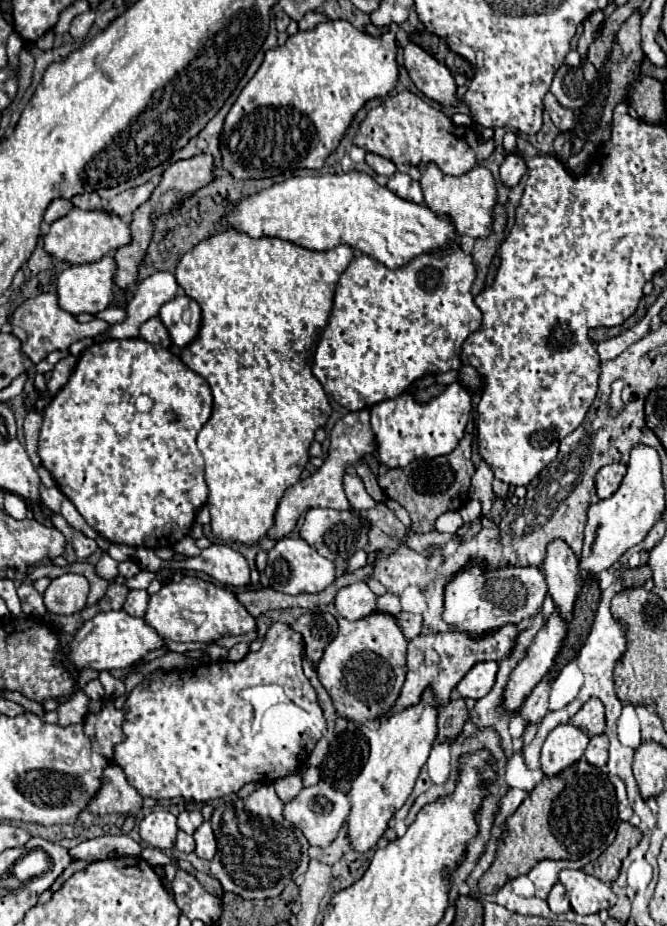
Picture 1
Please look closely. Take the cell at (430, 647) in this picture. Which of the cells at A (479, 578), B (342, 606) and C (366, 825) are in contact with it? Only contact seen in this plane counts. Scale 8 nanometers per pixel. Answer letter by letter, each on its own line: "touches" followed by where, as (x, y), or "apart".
A: touches (486, 633)
B: apart
C: touches (418, 700)

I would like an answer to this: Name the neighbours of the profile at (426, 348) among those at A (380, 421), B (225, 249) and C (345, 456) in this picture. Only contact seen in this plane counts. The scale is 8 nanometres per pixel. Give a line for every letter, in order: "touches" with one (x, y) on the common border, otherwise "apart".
A: touches (388, 399)
B: touches (323, 330)
C: touches (357, 410)

